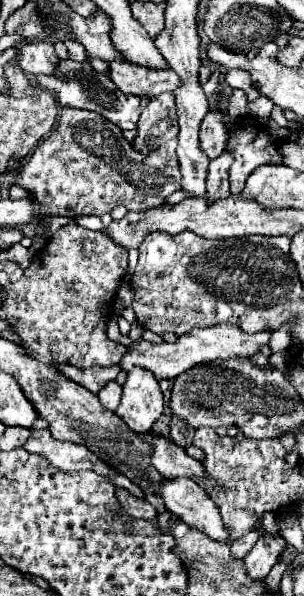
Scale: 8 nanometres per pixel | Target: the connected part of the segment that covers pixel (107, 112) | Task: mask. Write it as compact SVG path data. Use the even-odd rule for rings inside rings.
M59 60L59 68L55 74L51 74L51 76L37 74L35 82L39 88L53 92L57 96L61 108L93 110L93 112L99 112L103 118L111 120L113 124L117 124L121 130L135 130L137 128L139 116L141 116L141 106L139 106L141 98L119 92L119 88L105 74L95 72L87 60L85 62Z

